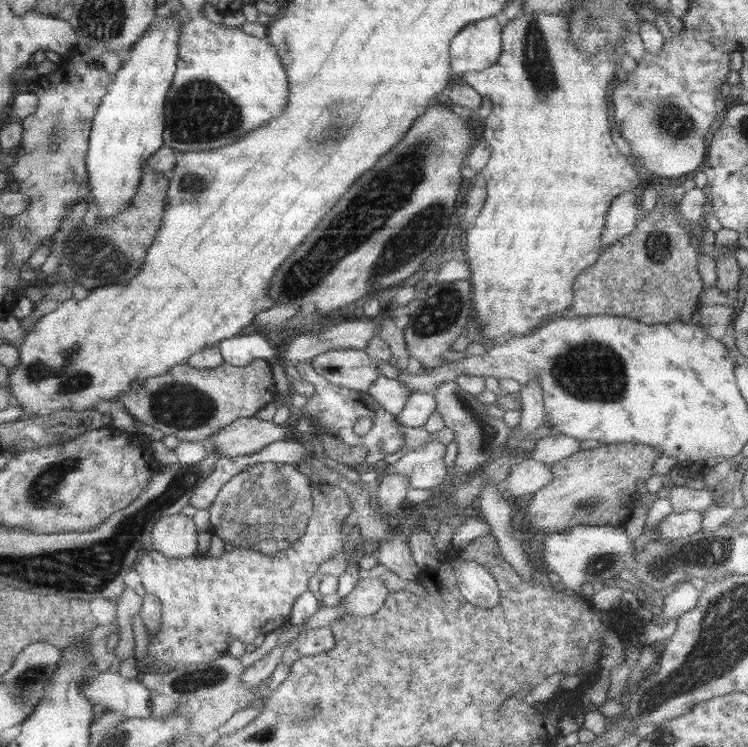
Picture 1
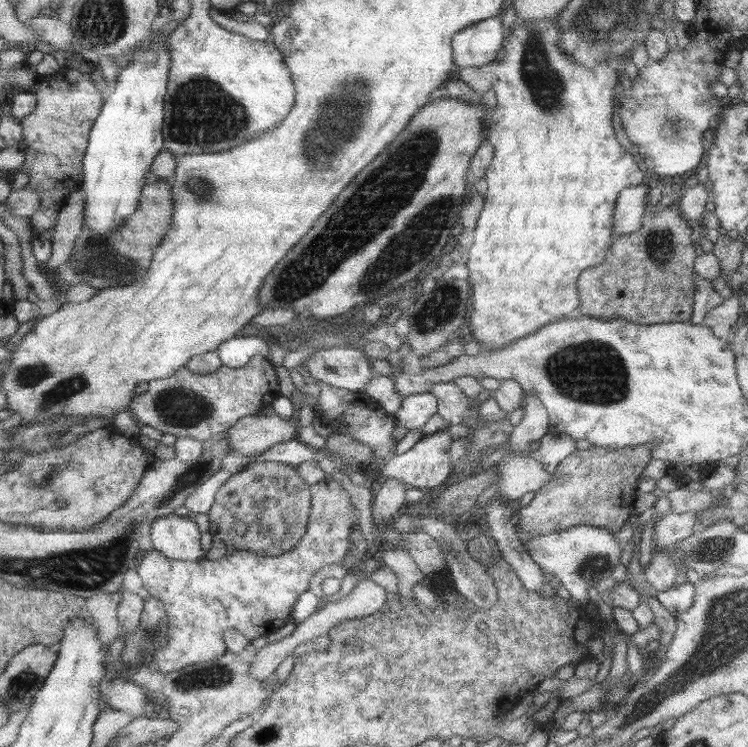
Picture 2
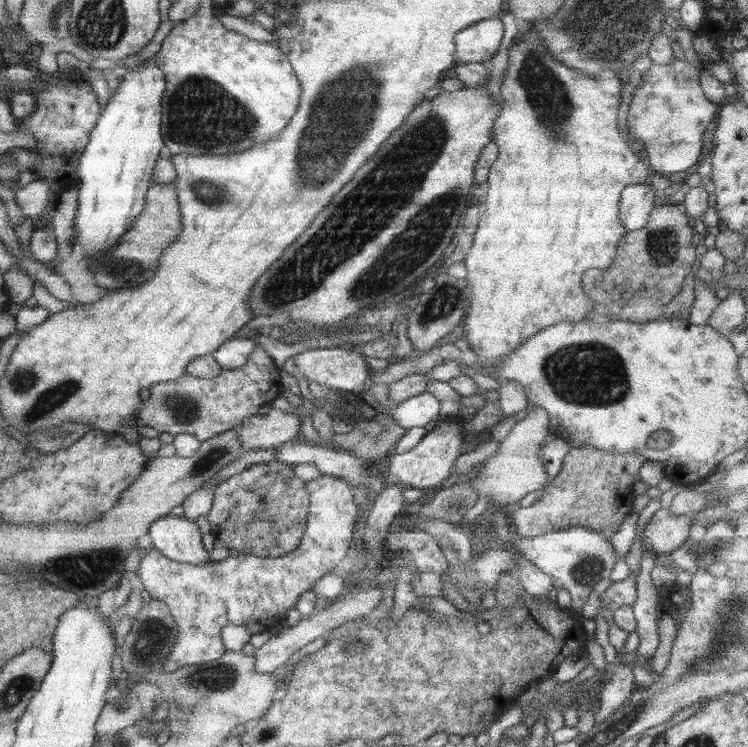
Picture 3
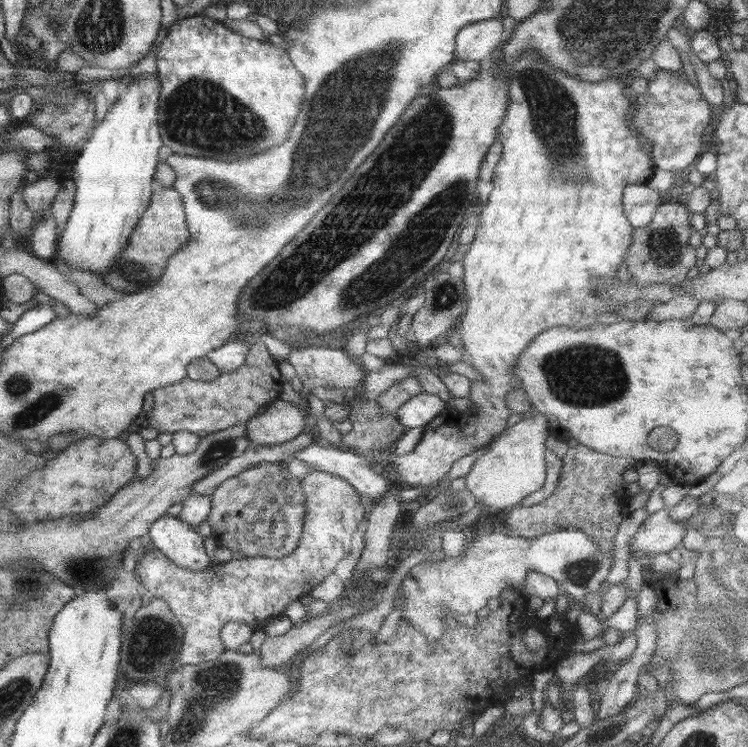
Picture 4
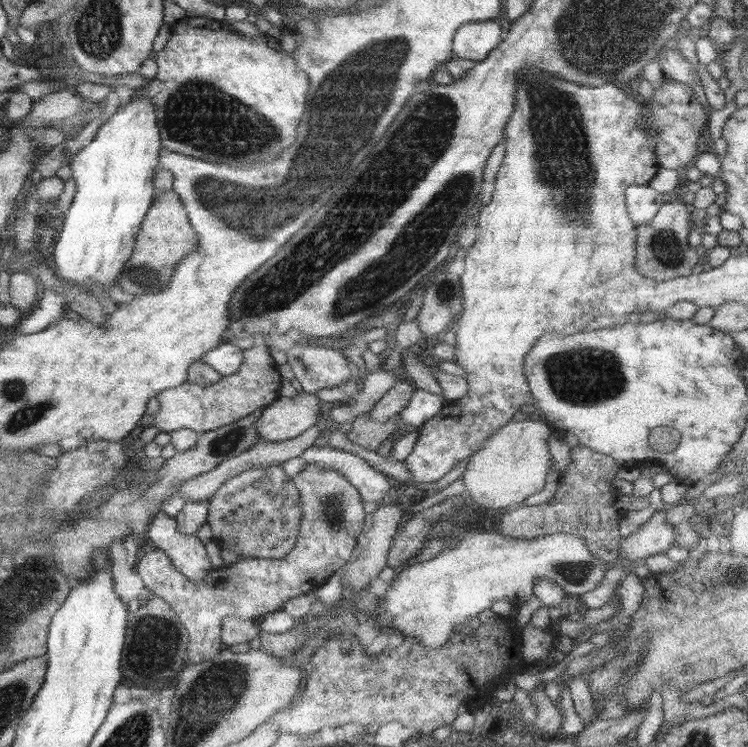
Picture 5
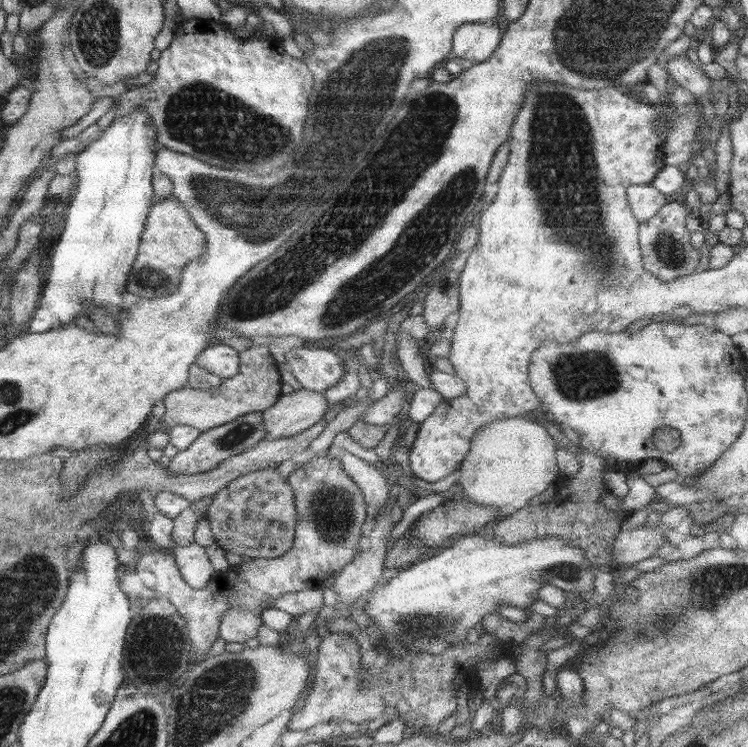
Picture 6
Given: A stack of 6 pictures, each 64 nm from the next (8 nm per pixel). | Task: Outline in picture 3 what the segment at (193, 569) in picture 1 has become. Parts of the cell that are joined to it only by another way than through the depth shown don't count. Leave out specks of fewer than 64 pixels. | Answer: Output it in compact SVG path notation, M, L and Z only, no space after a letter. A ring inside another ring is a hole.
M321 475L320 477L315 478L315 480L305 483L305 487L306 492L308 492L308 495L310 495L310 508L307 517L307 526L304 532L304 536L302 536L300 540L300 545L289 554L273 558L239 553L236 558L229 556L225 560L222 560L220 562L210 561L204 566L196 566L168 559L158 549L152 548L152 550L149 550L148 554L146 554L144 558L142 558L142 560L139 560L140 567L139 569L136 569L136 572L140 576L144 588L149 592L153 599L163 600L168 605L169 611L171 612L173 619L178 625L178 637L176 637L176 645L172 647L172 651L170 651L170 653L168 653L168 656L164 659L164 670L166 670L166 672L174 672L176 669L188 665L204 664L205 662L218 660L224 653L227 652L221 638L222 628L224 628L224 626L226 625L233 624L238 626L245 626L251 635L272 632L272 626L275 626L275 624L279 621L284 621L286 613L288 612L288 610L290 610L290 608L293 608L295 606L296 601L299 599L299 596L303 592L306 592L314 587L316 582L320 580L320 578L323 578L326 574L329 574L330 571L333 571L334 568L339 564L339 562L345 558L346 552L350 550L354 527L360 520L361 516L358 510L358 506L354 504L353 490L348 486L348 484L346 484L343 479L331 477L330 475Z

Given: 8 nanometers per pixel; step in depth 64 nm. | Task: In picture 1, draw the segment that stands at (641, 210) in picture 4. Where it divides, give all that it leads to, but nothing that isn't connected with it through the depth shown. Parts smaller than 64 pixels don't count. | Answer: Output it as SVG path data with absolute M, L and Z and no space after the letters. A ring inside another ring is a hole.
M633 188L624 190L616 196L608 209L601 234L603 248L624 238L636 228L636 223L642 215L638 206L638 192Z

